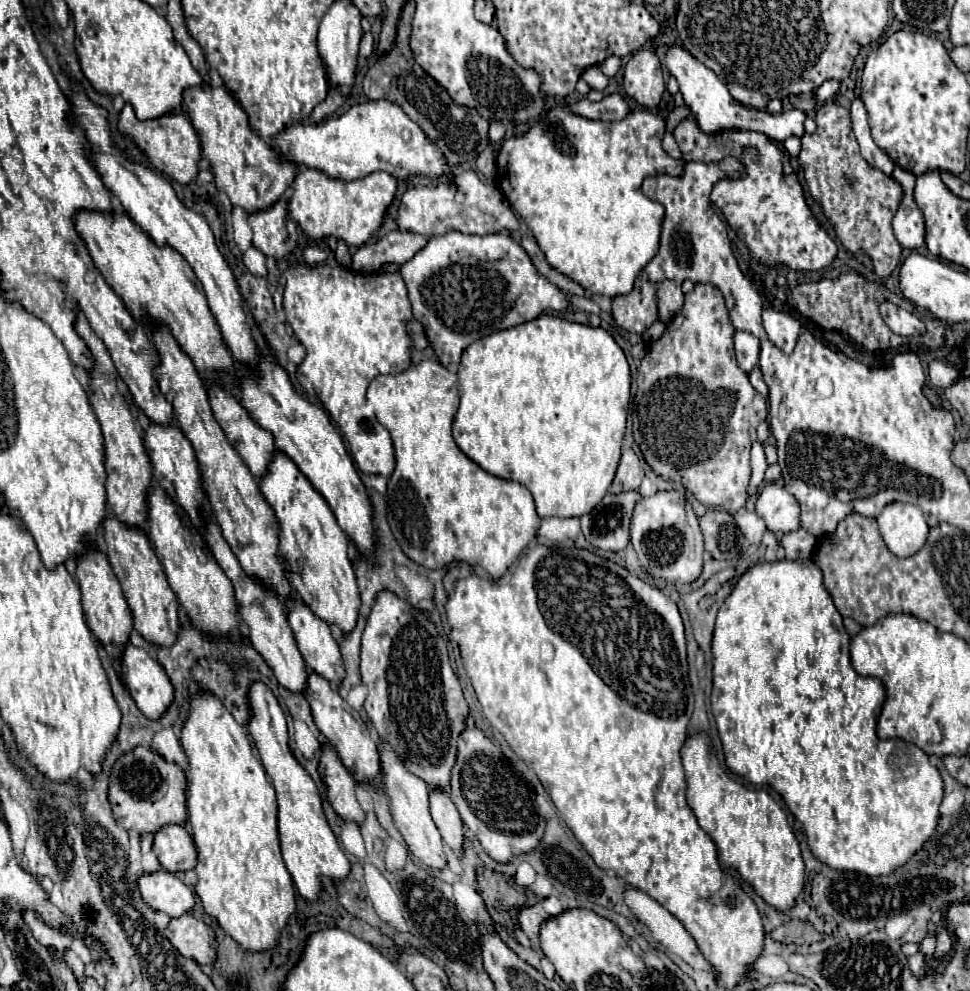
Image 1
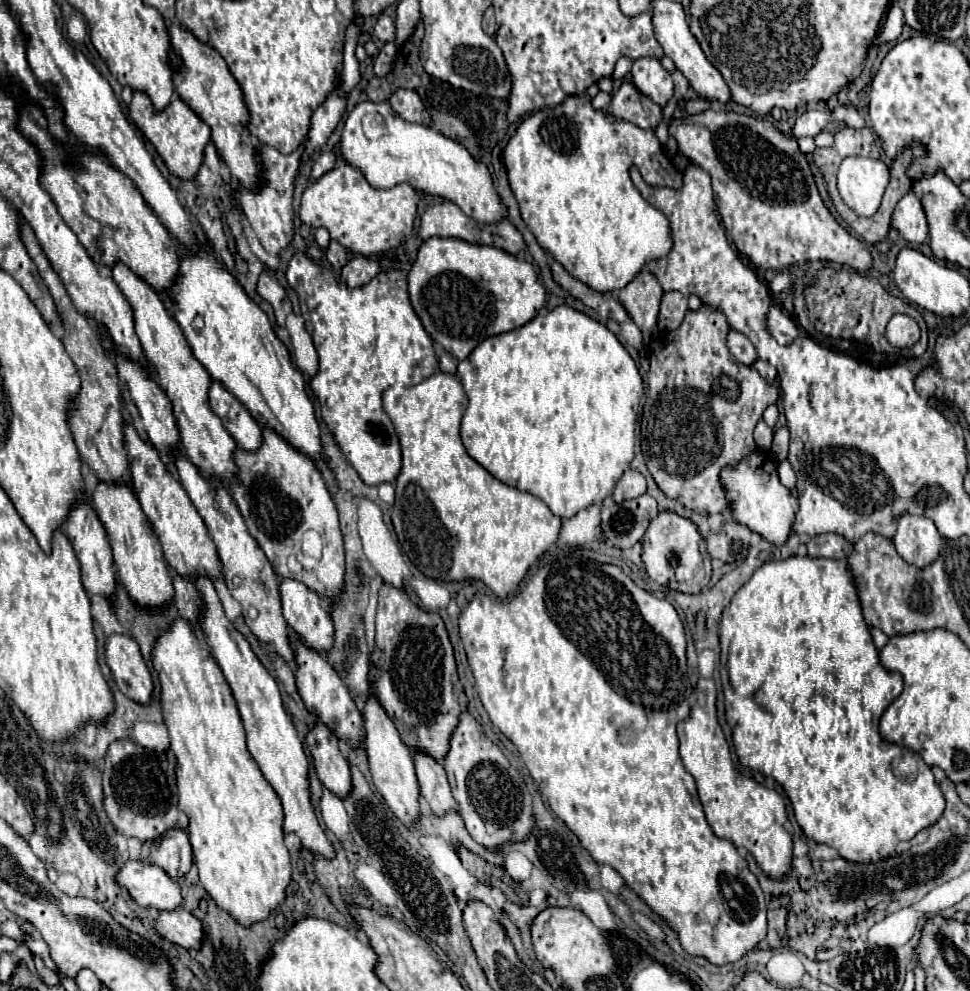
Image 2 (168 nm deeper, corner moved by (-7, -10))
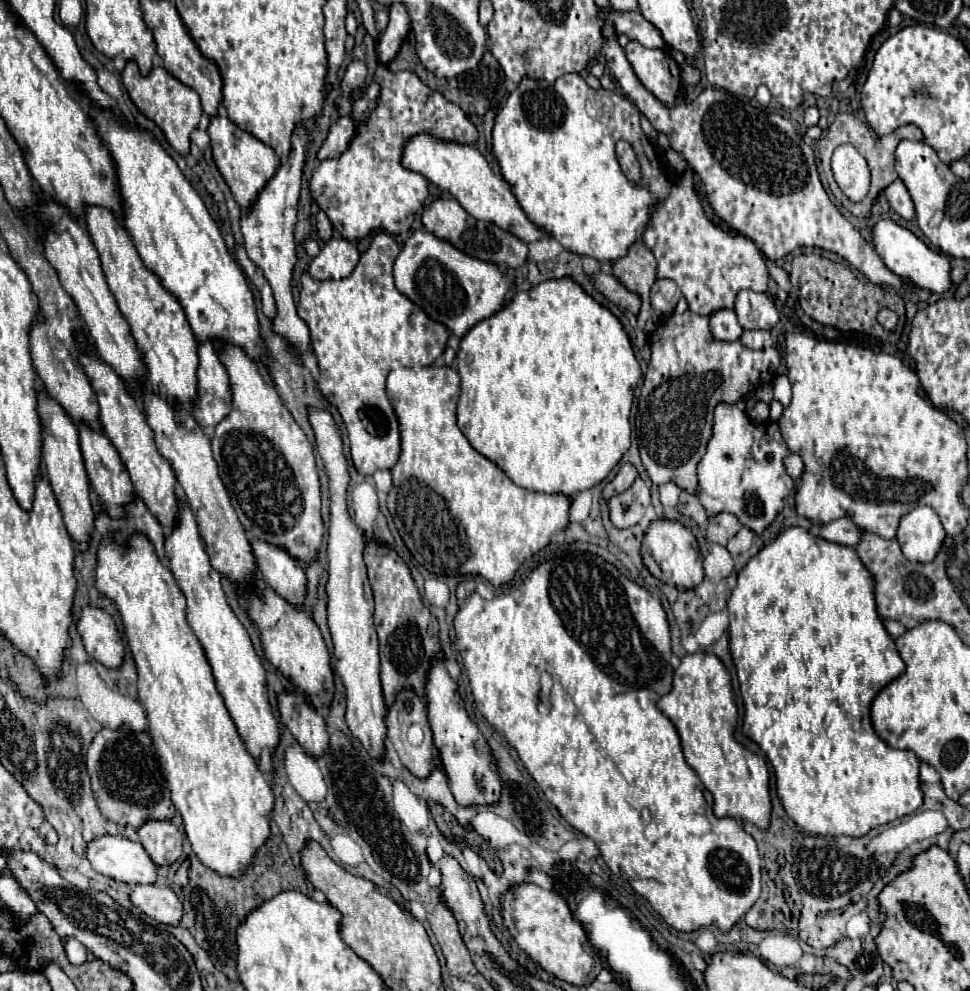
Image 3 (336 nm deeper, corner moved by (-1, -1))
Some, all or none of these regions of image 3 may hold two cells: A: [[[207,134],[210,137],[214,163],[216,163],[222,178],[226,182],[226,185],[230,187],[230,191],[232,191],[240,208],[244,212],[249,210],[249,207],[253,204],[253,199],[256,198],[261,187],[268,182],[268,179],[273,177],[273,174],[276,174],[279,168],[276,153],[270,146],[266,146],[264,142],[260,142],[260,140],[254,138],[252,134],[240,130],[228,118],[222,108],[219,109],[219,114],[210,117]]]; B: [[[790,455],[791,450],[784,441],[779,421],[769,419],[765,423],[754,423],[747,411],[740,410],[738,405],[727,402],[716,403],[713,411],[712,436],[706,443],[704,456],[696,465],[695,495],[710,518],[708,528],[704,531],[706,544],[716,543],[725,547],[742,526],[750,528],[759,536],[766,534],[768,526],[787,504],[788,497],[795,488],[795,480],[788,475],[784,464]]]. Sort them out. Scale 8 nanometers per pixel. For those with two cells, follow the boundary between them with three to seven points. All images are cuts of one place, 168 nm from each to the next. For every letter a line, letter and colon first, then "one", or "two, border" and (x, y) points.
A: one
B: two, border (710, 519), (720, 511), (727, 511), (742, 525)

